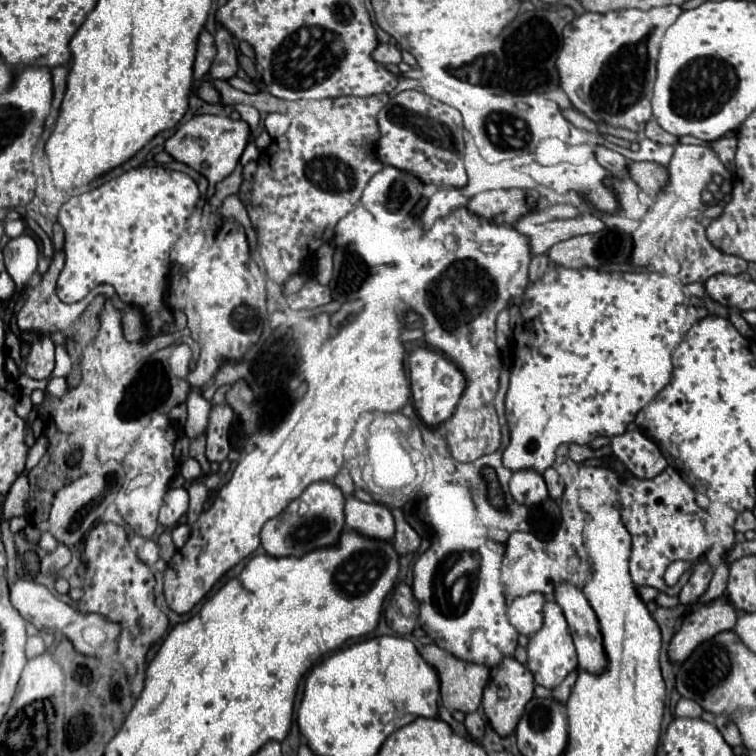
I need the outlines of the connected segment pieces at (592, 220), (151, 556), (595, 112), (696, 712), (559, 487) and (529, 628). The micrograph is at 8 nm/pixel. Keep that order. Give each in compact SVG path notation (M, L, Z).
M551 205L543 209L535 209L519 219L515 225L517 231L529 237L531 253L547 253L555 243L567 241L577 235L599 233L605 223L593 215L583 213L573 205Z
M147 539L145 545L143 545L143 549L139 551L139 559L141 559L143 563L147 563L147 565L155 565L157 559L159 559L159 555L161 555L161 549L159 549L159 545L157 545L155 541L151 541L151 539Z
M667 5L667 7L649 9L649 11L623 9L623 11L611 11L611 13L583 13L581 17L573 19L563 29L563 47L560 48L559 57L557 57L561 89L567 93L573 107L593 121L643 133L647 121L651 119L651 95L653 95L653 83L657 75L655 65L657 65L657 55L661 47L661 37L677 21L681 13L683 13L681 7Z
M679 699L677 707L675 707L675 715L677 717L701 717L703 709L699 707L699 703L691 701L691 699Z
M549 467L545 473L543 473L543 479L547 479L547 489L549 489L549 495L553 497L553 499L559 499L561 495L563 495L563 483L561 483L561 479L559 479L559 473L553 469L553 467Z
M529 593L523 597L517 597L509 603L509 623L521 633L521 635L533 635L539 631L543 623L543 595L541 593Z

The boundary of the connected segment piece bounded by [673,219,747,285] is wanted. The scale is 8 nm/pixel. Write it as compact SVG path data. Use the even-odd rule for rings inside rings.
M687 219L683 221L681 227L677 227L675 235L673 235L673 251L677 255L677 261L681 263L681 273L679 279L683 285L687 283L705 283L709 277L717 275L717 273L727 273L727 275L739 275L747 269L747 261L733 257L733 255L725 255L719 249L715 249L707 237L705 237L705 227L697 221L697 219Z

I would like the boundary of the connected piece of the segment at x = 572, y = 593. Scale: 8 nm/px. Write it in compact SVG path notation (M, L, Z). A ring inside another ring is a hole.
M571 583L557 585L555 597L569 623L573 645L579 657L579 671L587 671L591 675L605 673L607 655L603 647L603 635L599 631L595 611L591 611L591 605L587 603L587 597Z

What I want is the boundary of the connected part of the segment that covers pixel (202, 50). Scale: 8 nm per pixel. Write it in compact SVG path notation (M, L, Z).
M203 31L199 35L199 47L197 47L197 59L195 59L195 67L193 67L193 77L195 81L201 81L211 63L215 59L215 43L213 43L213 35L209 31Z

